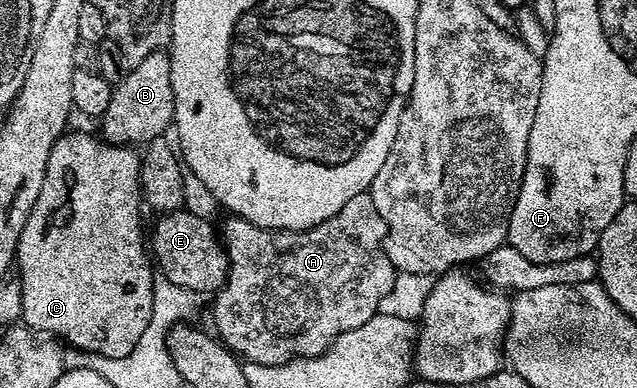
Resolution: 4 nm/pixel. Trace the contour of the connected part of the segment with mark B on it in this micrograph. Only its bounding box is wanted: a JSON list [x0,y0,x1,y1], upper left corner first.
[100,50,176,145]

